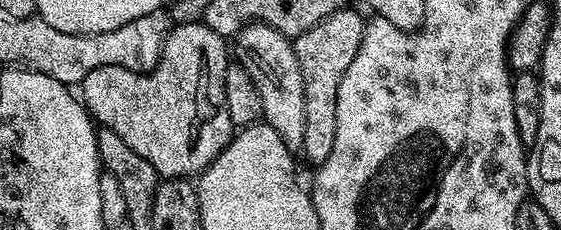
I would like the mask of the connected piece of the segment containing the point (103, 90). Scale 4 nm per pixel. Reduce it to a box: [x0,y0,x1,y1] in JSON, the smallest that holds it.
[80,21,236,179]

